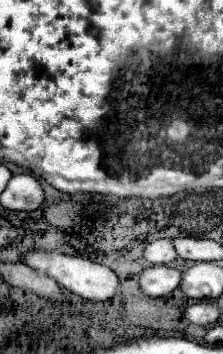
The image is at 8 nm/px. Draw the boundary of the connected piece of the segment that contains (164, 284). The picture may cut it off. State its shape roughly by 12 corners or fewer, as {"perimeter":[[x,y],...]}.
{"perimeter":[[158,265],[144,269],[140,289],[164,297],[180,285],[182,273]]}

